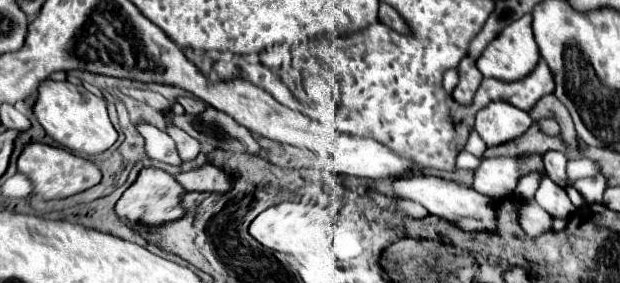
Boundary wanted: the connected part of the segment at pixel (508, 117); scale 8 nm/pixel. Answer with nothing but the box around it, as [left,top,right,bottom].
[475,101,533,147]

